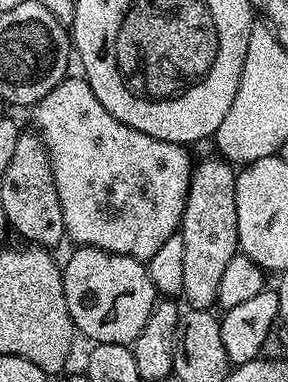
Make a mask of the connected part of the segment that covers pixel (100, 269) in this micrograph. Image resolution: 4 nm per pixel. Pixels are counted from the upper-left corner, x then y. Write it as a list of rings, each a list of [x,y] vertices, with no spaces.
[[[77,246],[76,252],[65,262],[62,267],[64,277],[64,296],[66,297],[66,309],[72,318],[72,326],[80,331],[86,338],[97,343],[123,343],[131,345],[138,333],[146,325],[153,307],[158,302],[156,286],[150,281],[147,266],[141,260],[129,255],[119,255],[113,251],[104,251],[100,247]]]

